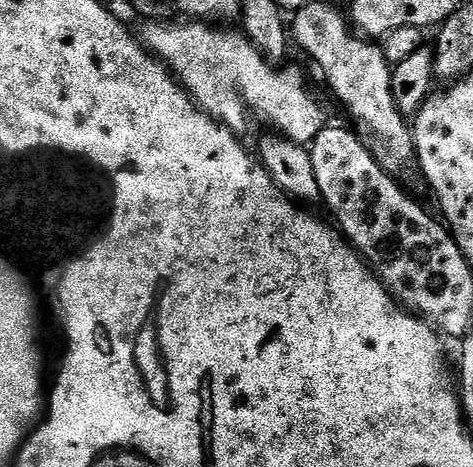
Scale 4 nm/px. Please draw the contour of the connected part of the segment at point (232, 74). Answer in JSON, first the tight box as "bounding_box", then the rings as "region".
{"bounding_box":[137,21,329,144],"region":[[[147,21],[143,28],[137,31],[137,38],[159,62],[165,64],[167,70],[179,80],[184,91],[195,100],[195,105],[206,111],[213,119],[219,120],[230,131],[238,132],[239,128],[239,99],[255,115],[260,115],[267,123],[272,123],[274,130],[292,139],[295,143],[310,144],[312,139],[328,126],[329,119],[323,116],[323,107],[311,96],[303,75],[295,67],[284,66],[276,69],[272,64],[266,63],[263,55],[252,44],[242,30],[214,31],[214,26],[203,21],[191,21],[188,27],[183,27],[179,35],[183,39],[175,39],[175,27],[163,21]]]}

